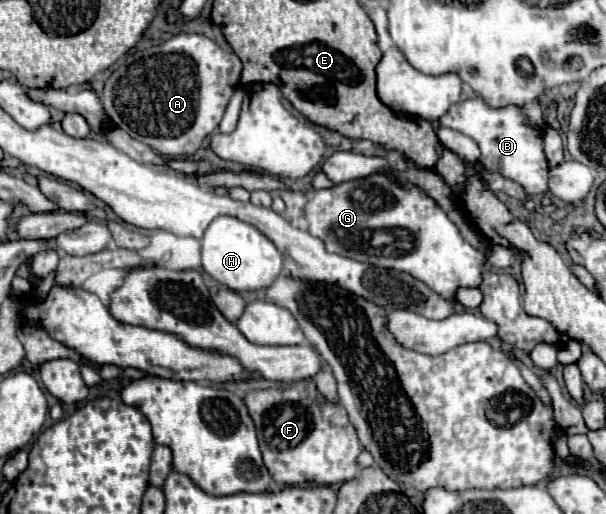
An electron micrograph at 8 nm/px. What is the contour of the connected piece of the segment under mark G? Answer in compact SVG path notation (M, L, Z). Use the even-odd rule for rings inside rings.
M371 174L371 176L363 178L363 180L349 180L349 182L343 182L343 184L337 184L337 186L333 186L333 188L329 188L329 190L317 190L317 192L311 196L311 200L307 202L307 206L305 206L305 218L307 218L307 222L309 222L309 232L311 232L313 236L321 238L321 240L325 242L325 246L327 246L329 252L335 252L335 254L341 254L341 256L349 256L349 258L359 260L359 262L369 262L369 264L375 264L375 266L381 266L381 268L393 268L393 270L409 272L409 274L415 276L417 280L425 282L431 290L435 290L437 294L441 294L443 298L451 298L451 300L453 300L457 288L461 288L461 286L479 286L479 284L481 284L481 272L483 272L483 268L485 268L485 254L483 254L481 250L469 246L469 244L459 236L457 226L455 226L455 224L447 218L447 214L435 204L435 200L431 200L425 192L421 192L419 188L411 188L411 190L401 188L401 186L393 184L393 180L391 180L389 176L385 176L385 174Z

